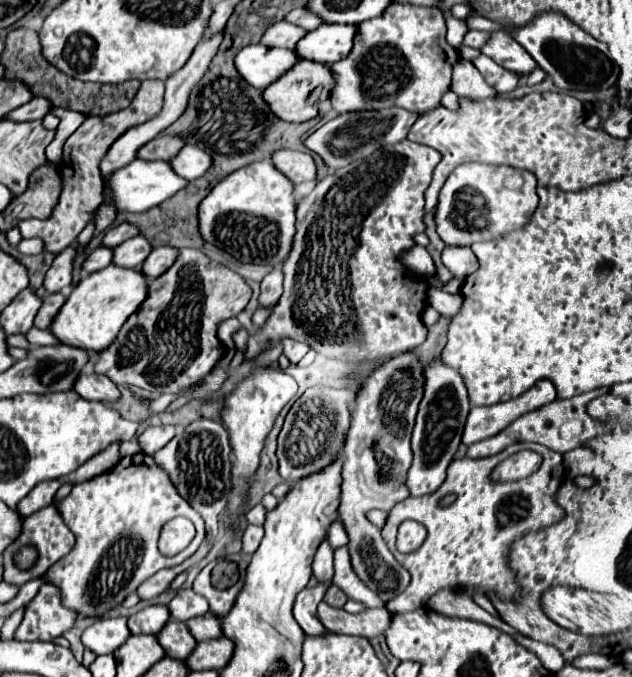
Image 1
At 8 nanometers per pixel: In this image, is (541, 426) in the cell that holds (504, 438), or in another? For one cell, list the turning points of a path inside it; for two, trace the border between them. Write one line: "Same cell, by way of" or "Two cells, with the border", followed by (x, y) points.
Same cell, by way of (519, 424)

